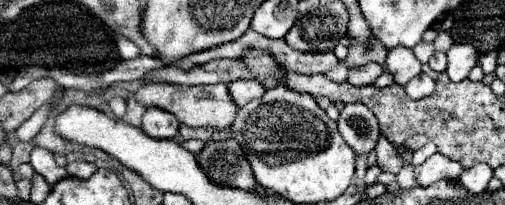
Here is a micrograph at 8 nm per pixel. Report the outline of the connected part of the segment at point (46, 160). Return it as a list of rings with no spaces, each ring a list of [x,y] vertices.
[[[34,148],[34,150],[32,150],[30,164],[32,164],[32,168],[34,168],[38,174],[42,174],[42,176],[46,178],[46,182],[48,182],[50,186],[54,186],[56,180],[68,176],[66,168],[60,168],[60,166],[56,164],[54,154],[52,154],[50,150],[44,150],[44,148]]]

